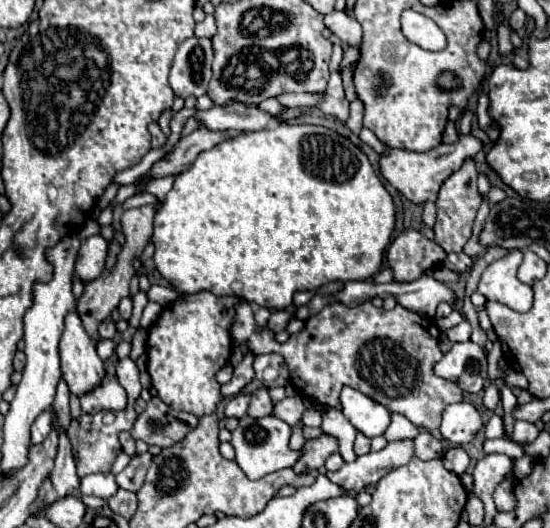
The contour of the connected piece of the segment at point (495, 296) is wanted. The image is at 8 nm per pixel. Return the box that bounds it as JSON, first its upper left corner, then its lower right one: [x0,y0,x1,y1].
[479,250,533,312]

